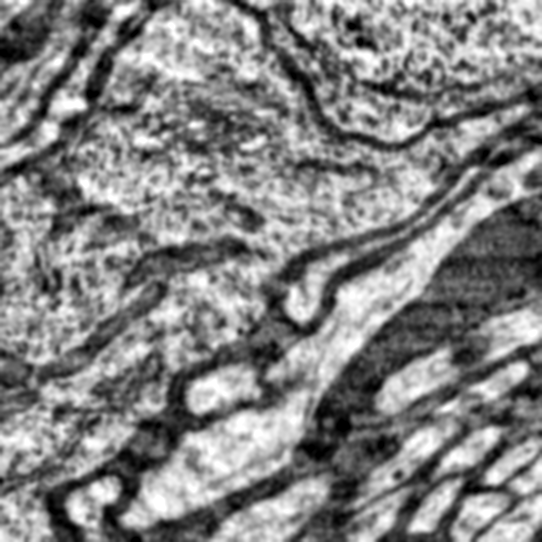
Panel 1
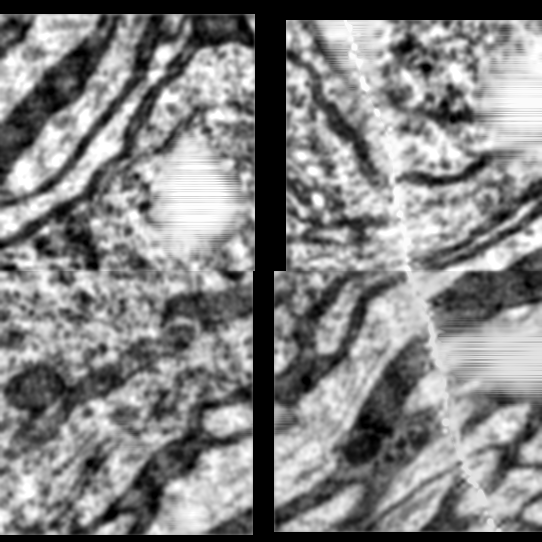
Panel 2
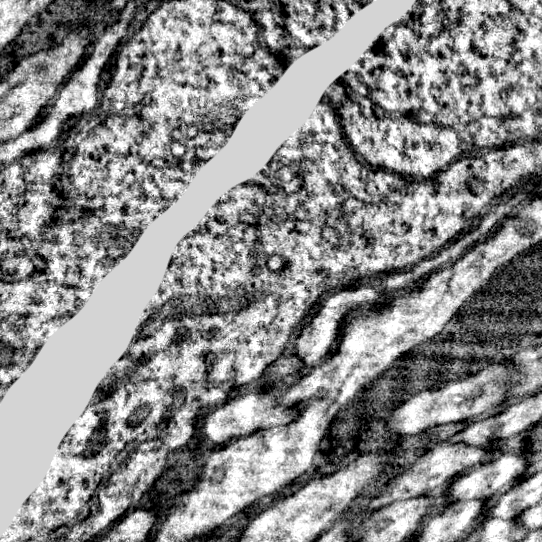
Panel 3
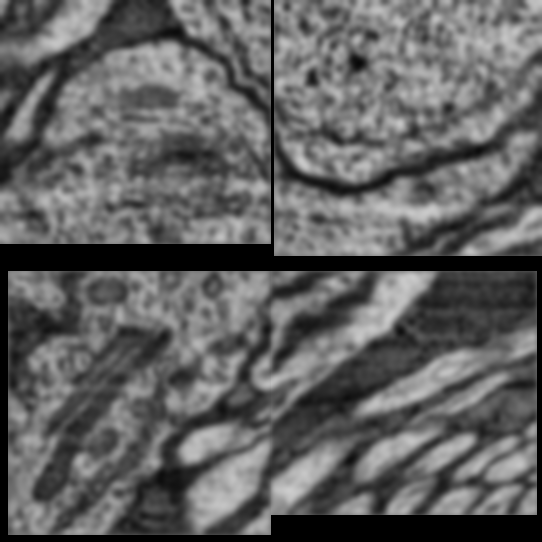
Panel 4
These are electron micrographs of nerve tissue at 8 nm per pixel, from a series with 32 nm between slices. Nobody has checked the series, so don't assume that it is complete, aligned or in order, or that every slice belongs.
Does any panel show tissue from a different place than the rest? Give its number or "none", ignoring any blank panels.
none

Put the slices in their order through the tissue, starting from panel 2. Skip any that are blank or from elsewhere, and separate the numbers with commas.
2, 1, 3, 4

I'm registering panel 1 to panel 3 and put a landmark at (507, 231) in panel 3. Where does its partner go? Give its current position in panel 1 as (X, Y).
(481, 192)

